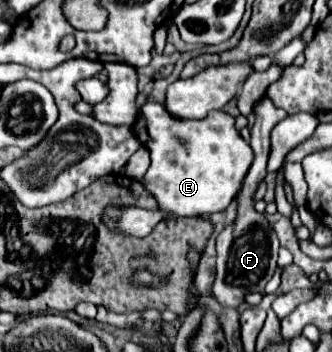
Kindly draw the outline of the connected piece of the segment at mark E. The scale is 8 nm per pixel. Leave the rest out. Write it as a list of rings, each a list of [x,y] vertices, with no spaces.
[[[147,101],[141,107],[137,121],[133,123],[133,133],[137,133],[141,145],[147,147],[151,155],[151,165],[141,183],[157,201],[159,221],[225,211],[227,205],[239,193],[245,173],[249,171],[249,165],[253,161],[253,151],[237,133],[235,119],[225,111],[213,111],[205,119],[189,121],[189,119],[177,119],[171,116],[163,107],[163,103]]]

